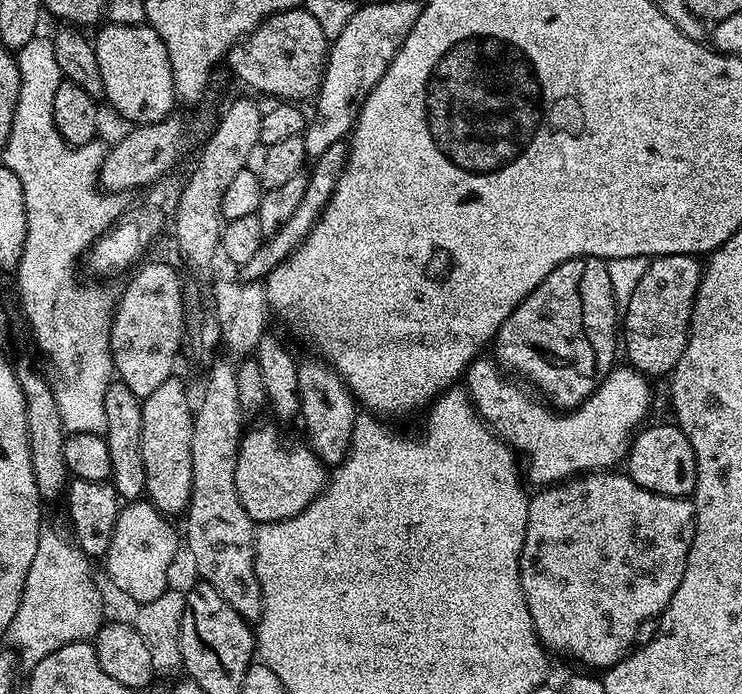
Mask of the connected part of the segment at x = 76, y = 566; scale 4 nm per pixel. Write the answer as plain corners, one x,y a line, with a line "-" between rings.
48,526
40,529
38,551
30,562
30,574
26,574
18,614
14,614
6,633
7,647
18,654
21,665
42,662
46,654
54,654
67,644
91,641
106,623
104,600
92,577
93,561
65,536

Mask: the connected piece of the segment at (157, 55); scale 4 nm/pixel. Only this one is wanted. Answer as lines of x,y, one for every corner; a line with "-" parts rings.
105,23
97,36
94,36
96,57
98,58
98,71
102,74
104,87
103,99
112,103
112,108
124,120
129,120
129,125
153,124
159,120
169,119
172,104
177,103
174,90
174,78
170,70
170,54
162,42
162,38
149,28
147,23
138,26
118,26

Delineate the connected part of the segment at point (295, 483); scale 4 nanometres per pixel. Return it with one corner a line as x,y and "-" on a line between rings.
272,424
252,428
240,437
238,466
234,470
234,486
242,502
242,510
257,525
273,524
286,518
294,518
319,492
324,491
329,473
307,443
283,436

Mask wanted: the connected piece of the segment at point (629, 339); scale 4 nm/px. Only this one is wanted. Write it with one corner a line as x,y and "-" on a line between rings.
670,254
647,261
648,269
636,280
632,293
628,296
628,309
622,312
622,352
628,355
627,363
649,378
667,377
676,367
682,350
686,350
688,328
692,325
692,301
700,285
702,264
697,257

